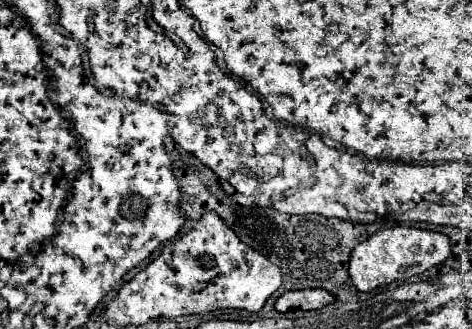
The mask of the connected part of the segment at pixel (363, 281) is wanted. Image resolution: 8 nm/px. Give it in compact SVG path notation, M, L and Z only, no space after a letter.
M391 227L391 229L381 229L367 241L359 243L349 261L349 275L353 279L353 285L359 291L373 291L377 287L389 285L393 281L405 281L413 275L419 275L427 271L429 267L435 267L443 263L451 253L449 237L443 233L427 231L427 229L417 229L417 227Z

